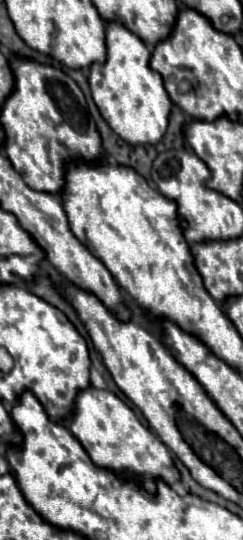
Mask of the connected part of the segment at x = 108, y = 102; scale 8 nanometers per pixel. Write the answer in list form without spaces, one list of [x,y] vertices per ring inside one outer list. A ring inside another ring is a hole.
[[[107,24],[107,62],[93,64],[89,70],[89,86],[93,100],[107,120],[111,130],[119,134],[127,144],[157,144],[167,130],[171,98],[163,86],[159,72],[149,66],[151,52],[139,36],[129,32],[121,24]]]

